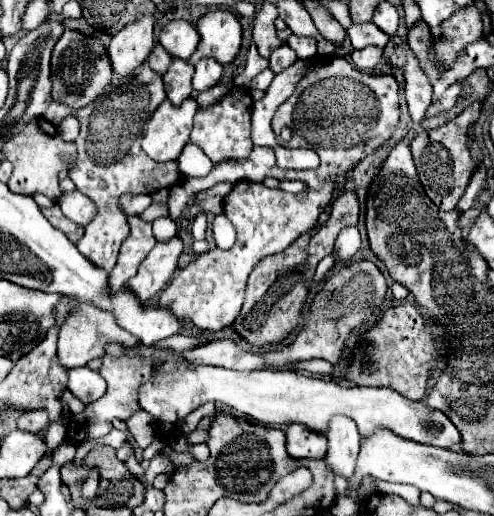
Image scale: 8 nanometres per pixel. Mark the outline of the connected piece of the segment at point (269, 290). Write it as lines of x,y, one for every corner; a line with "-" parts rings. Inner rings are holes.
355,190
341,192
337,196
337,200
333,202
329,220
325,224
299,236
283,252
267,256
261,262
257,262
253,272
249,274
243,310
239,314
239,318
233,322
233,328
257,348
269,346
269,344
279,344
287,334
291,334
299,322
299,314
307,300
307,292
313,282
319,260
325,258
329,252
333,252
333,244
335,244
335,238
339,236
341,228
357,224
357,220
359,220
357,192

